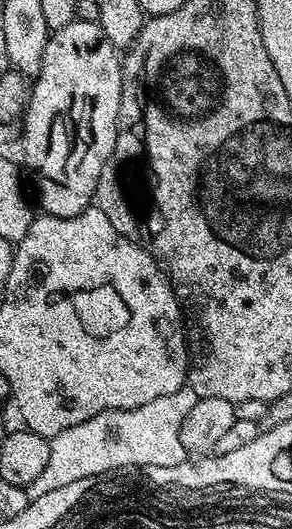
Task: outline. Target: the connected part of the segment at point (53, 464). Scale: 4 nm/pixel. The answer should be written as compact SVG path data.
M183 388L168 392L168 396L160 396L160 400L148 400L148 404L136 408L105 410L84 420L84 424L60 432L50 439L48 465L37 480L32 480L28 488L30 497L39 498L56 488L76 484L76 480L97 479L127 468L175 466L187 461L184 444L180 444L180 424L184 424L184 416L192 412L192 404L198 400L196 392Z

